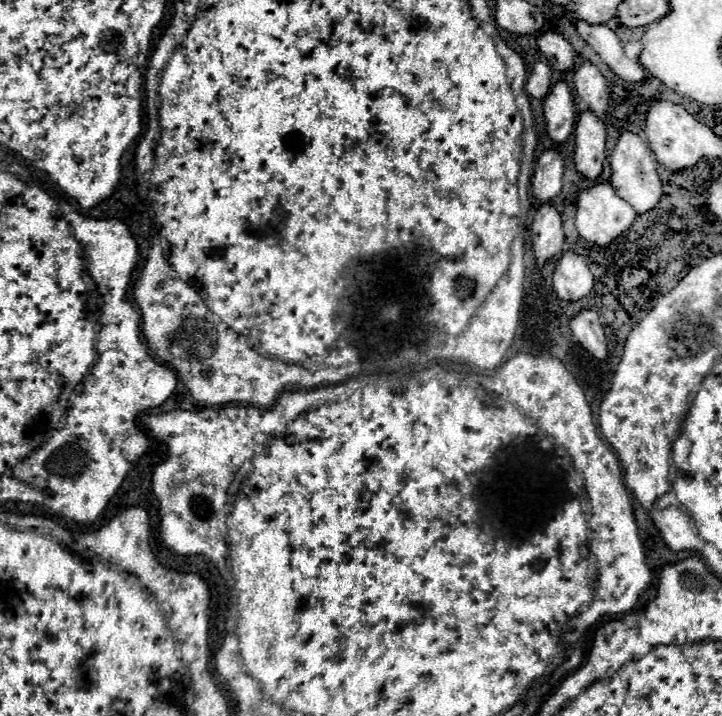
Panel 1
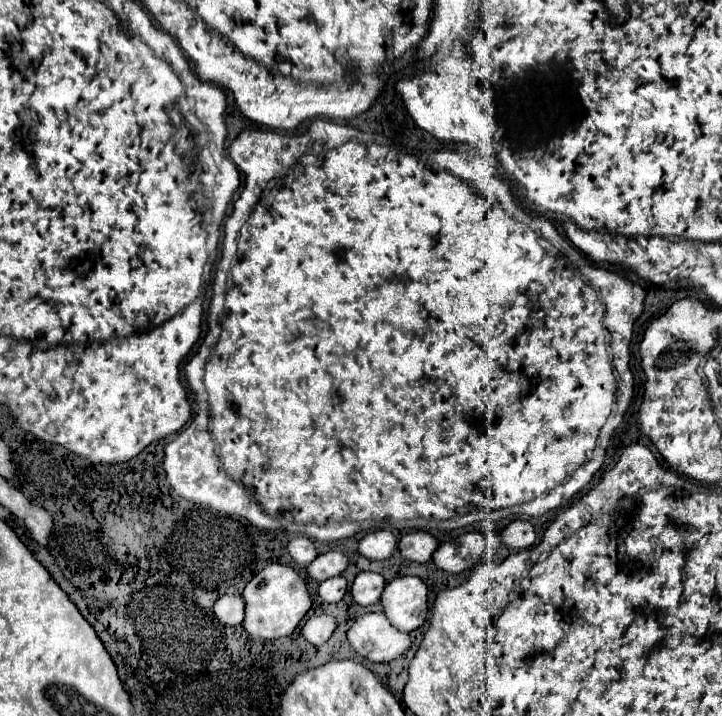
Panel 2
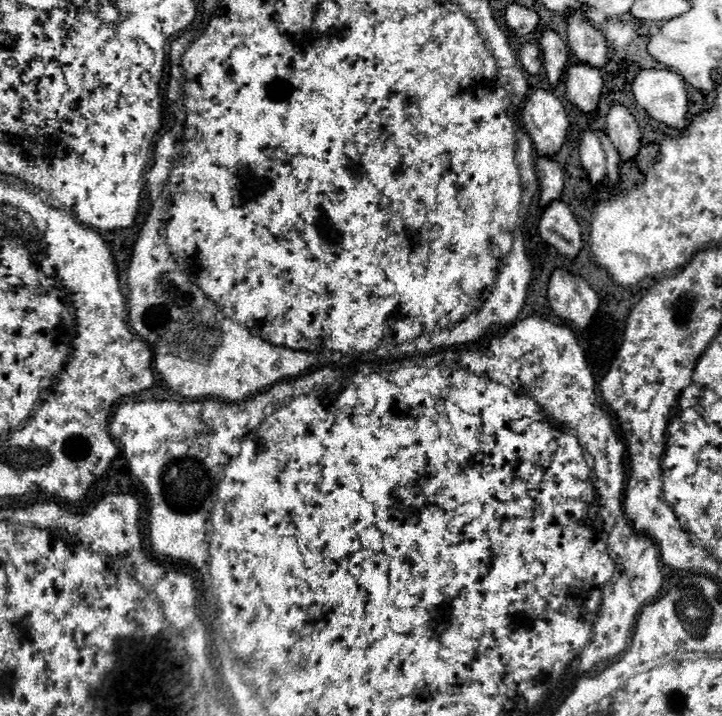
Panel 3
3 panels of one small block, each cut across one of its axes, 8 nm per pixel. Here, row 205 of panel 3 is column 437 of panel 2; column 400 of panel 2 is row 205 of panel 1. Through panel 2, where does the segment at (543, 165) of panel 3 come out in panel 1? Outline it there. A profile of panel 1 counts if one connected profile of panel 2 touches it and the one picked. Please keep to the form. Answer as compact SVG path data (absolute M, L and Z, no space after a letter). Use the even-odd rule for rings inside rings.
M552 202L538 204L530 232L532 232L532 252L538 260L538 266L542 266L550 258L560 258L564 248L562 216Z

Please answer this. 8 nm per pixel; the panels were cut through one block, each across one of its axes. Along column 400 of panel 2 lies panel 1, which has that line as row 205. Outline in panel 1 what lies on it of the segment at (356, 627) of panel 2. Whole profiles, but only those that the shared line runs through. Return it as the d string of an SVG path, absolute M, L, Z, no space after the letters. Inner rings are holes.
M624 130L610 154L610 168L612 168L612 184L618 192L620 198L624 198L634 210L636 214L644 214L648 212L650 208L654 208L662 196L662 182L658 178L658 172L656 172L656 160L654 160L654 154L648 150L648 144Z

